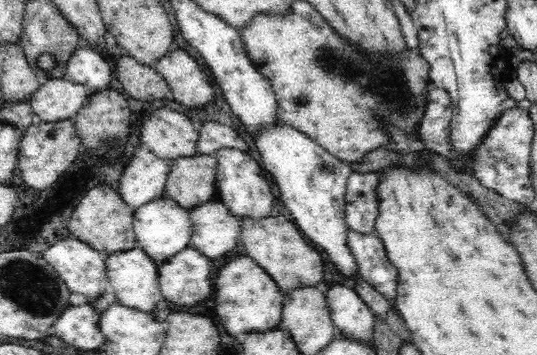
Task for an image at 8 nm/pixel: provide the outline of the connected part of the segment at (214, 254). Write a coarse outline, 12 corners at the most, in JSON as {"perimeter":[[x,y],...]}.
{"perimeter":[[217,198],[192,208],[189,246],[209,260],[239,242],[240,219]]}

